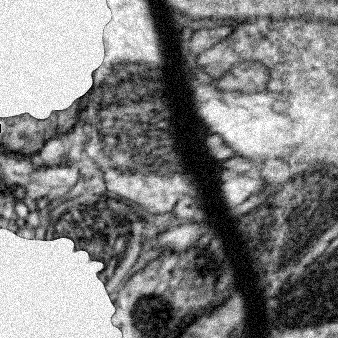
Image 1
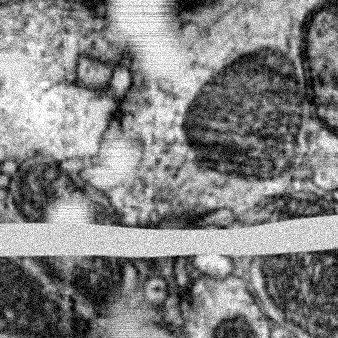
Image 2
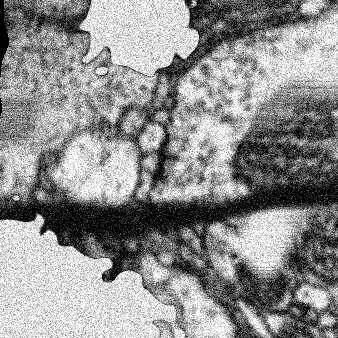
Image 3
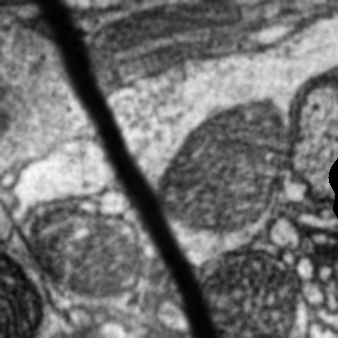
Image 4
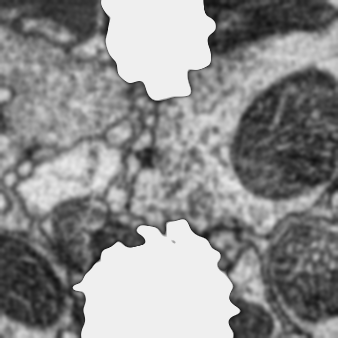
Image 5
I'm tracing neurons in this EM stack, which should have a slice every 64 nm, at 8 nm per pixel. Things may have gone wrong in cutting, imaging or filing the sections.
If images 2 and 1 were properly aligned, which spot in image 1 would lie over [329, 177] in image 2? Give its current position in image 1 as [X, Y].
[54, 179]

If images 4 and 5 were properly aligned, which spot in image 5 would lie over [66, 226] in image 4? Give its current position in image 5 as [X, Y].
[81, 219]

